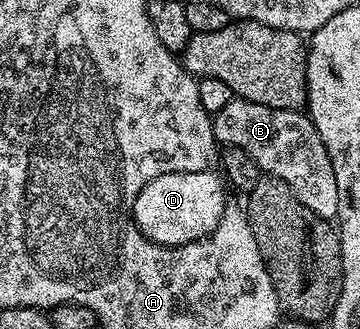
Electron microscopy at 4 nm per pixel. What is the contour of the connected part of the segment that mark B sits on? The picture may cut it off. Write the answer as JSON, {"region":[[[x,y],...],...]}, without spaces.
{"region":[[[233,96],[232,101],[226,103],[226,107],[222,107],[222,111],[218,111],[212,117],[212,130],[221,146],[246,151],[246,155],[254,159],[261,174],[282,179],[282,183],[286,183],[298,200],[306,203],[310,211],[314,211],[314,215],[325,219],[335,218],[338,211],[338,183],[334,179],[330,155],[311,117],[294,109],[275,109],[269,105],[247,101],[245,97]]]}

